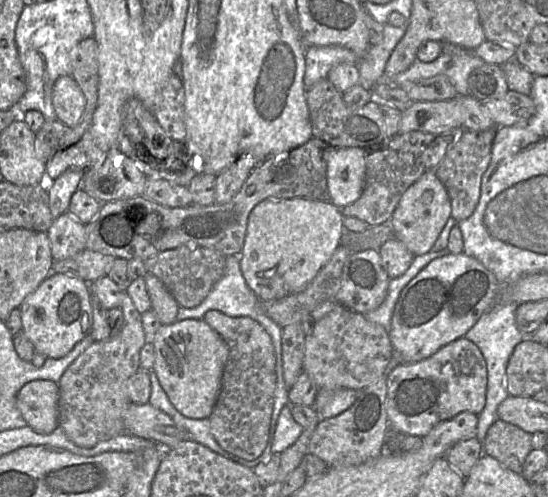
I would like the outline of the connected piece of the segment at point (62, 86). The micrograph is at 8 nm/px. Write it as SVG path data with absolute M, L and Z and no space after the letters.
M71 76L59 77L52 89L56 117L63 124L76 126L85 110L85 96Z

